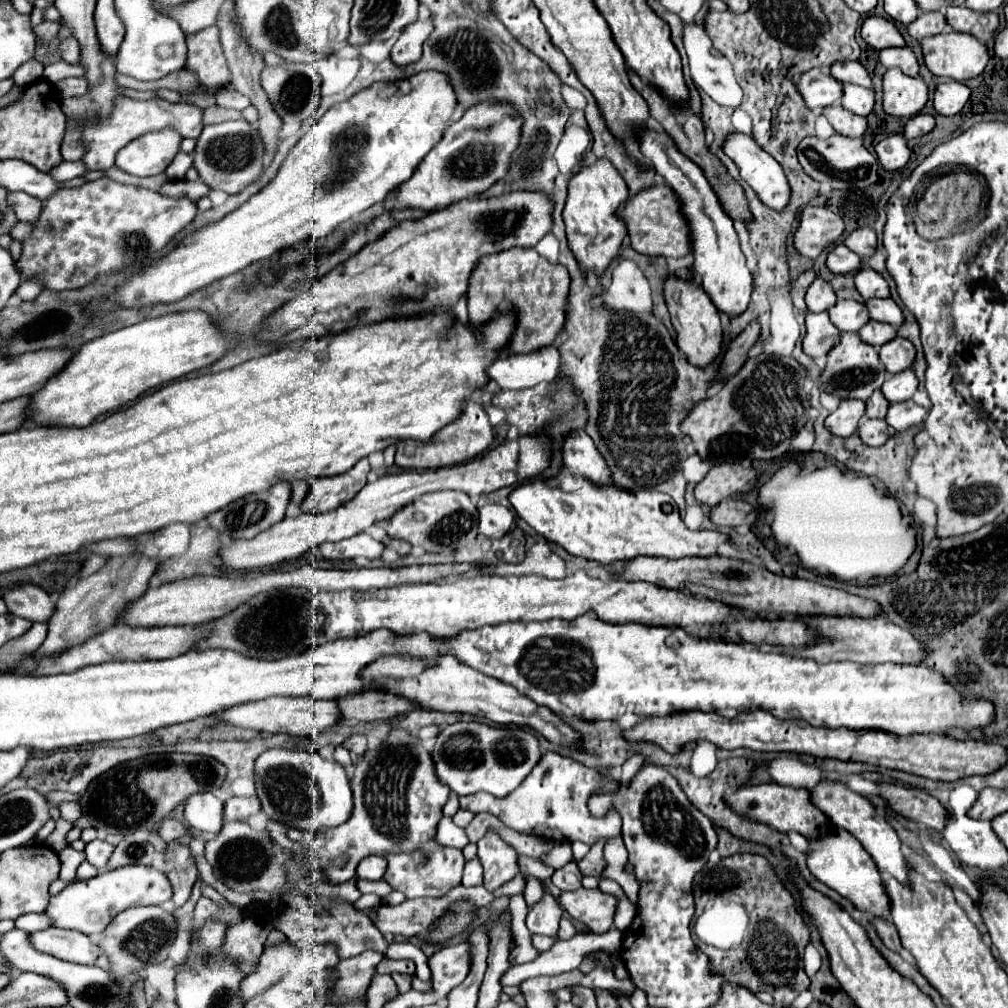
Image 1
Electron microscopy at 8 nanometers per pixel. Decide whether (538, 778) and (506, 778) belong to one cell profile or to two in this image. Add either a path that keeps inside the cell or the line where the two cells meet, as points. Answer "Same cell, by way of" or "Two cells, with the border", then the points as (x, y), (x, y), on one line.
Two cells, with the border (459, 796), (487, 792), (488, 794), (495, 795), (495, 797), (506, 797), (515, 791), (525, 780), (529, 769)

